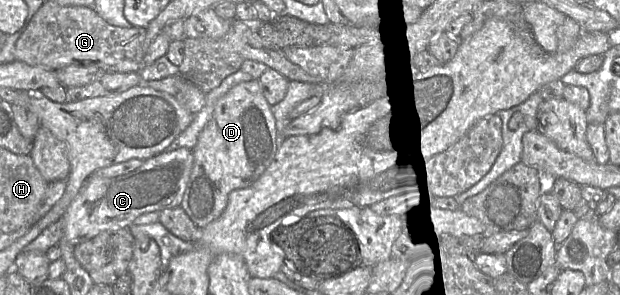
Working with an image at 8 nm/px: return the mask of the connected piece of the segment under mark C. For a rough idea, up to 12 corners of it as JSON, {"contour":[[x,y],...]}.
{"contour":[[179,148],[117,177],[93,174],[62,216],[77,245],[180,206]]}

